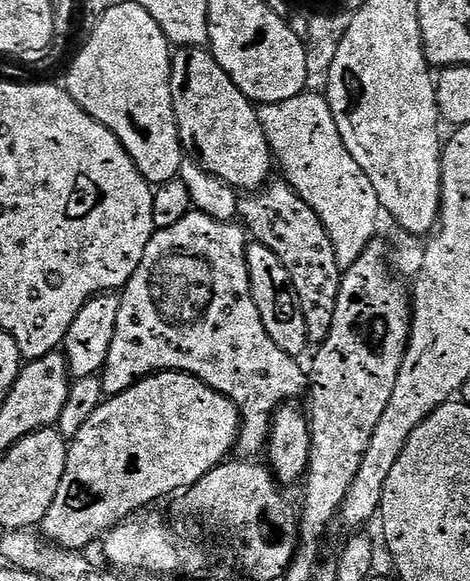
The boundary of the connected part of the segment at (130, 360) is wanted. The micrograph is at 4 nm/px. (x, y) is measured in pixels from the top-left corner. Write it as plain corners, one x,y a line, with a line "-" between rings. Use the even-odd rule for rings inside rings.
191,210
183,222
154,231
139,270
130,278
120,297
115,338
111,354
107,354
102,381
109,396
118,396
154,372
186,372
198,376
204,384
237,404
241,411
241,434
236,451
242,457
257,458
260,452
262,455
266,451
274,413
282,405
296,401
296,396
304,392
306,395
311,380
294,357
275,346
267,334
267,326
263,326
249,281
246,229
238,224

